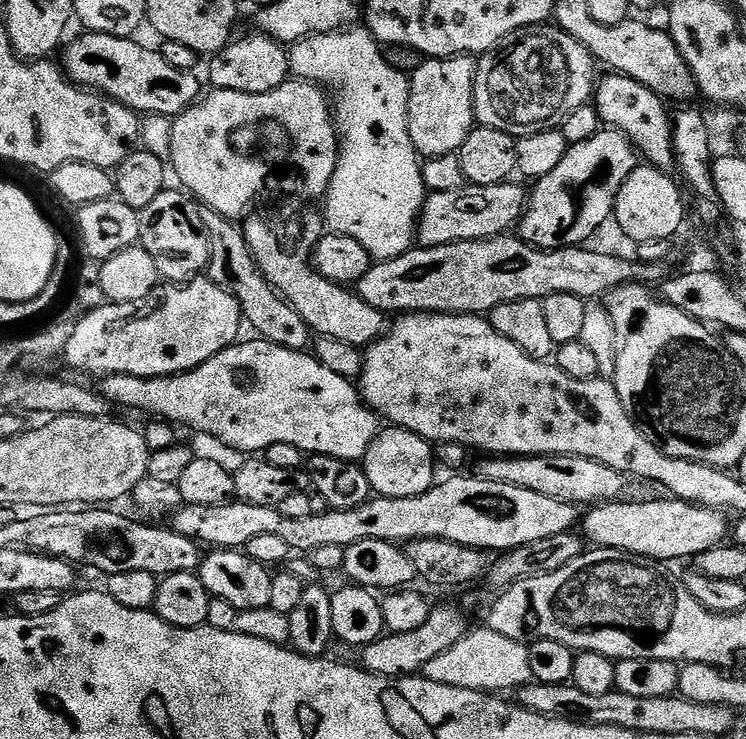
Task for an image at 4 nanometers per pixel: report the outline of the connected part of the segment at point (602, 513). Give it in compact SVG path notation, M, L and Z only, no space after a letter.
M664 498L668 500L644 500L641 504L622 504L624 502L604 502L593 507L588 517L583 517L583 535L593 545L602 548L617 548L623 552L629 552L637 558L647 558L652 562L660 560L684 560L701 556L706 550L717 548L719 544L725 543L730 532L730 520L723 511L714 508L699 508L697 504L687 504L685 500L675 498Z

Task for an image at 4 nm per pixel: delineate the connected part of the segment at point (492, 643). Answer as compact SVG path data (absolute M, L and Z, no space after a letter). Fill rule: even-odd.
M487 626L473 627L464 639L432 660L430 679L446 686L493 694L504 694L507 688L519 690L532 680L528 644L502 638L502 634L490 630Z

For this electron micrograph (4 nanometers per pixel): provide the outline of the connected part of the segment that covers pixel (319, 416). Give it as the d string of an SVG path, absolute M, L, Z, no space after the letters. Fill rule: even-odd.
M263 338L251 339L252 340L248 341L245 339L243 342L232 344L226 350L214 354L214 358L202 362L197 368L191 368L188 372L179 372L177 376L103 377L103 379L99 381L98 391L100 395L105 396L109 405L116 406L116 404L121 404L122 407L133 408L136 412L149 412L149 417L169 421L176 426L185 424L186 427L193 428L196 432L205 432L206 435L213 436L216 440L221 440L228 448L237 448L240 452L248 452L244 454L260 454L263 453L264 449L274 446L278 442L286 442L286 446L298 446L298 450L305 454L329 456L330 458L338 458L339 460L363 461L370 442L374 442L374 438L376 437L378 417L376 413L365 404L364 398L360 395L357 385L353 383L353 381L334 374L334 370L326 370L326 366L322 366L322 362L316 359L315 355L309 354L307 351L295 352L289 348L271 344L269 340Z

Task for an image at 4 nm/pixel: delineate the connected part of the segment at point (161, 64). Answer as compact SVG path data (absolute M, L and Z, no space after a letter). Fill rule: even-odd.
M85 31L83 35L78 37L72 45L69 43L63 49L65 52L62 71L73 84L85 90L103 94L107 99L124 105L125 109L148 116L175 118L201 99L202 91L200 92L200 84L195 80L195 75L192 72L184 72L181 68L170 66L170 62L166 62L163 51L156 49L155 52L154 49L139 44L139 39L127 36L111 36L89 31Z

